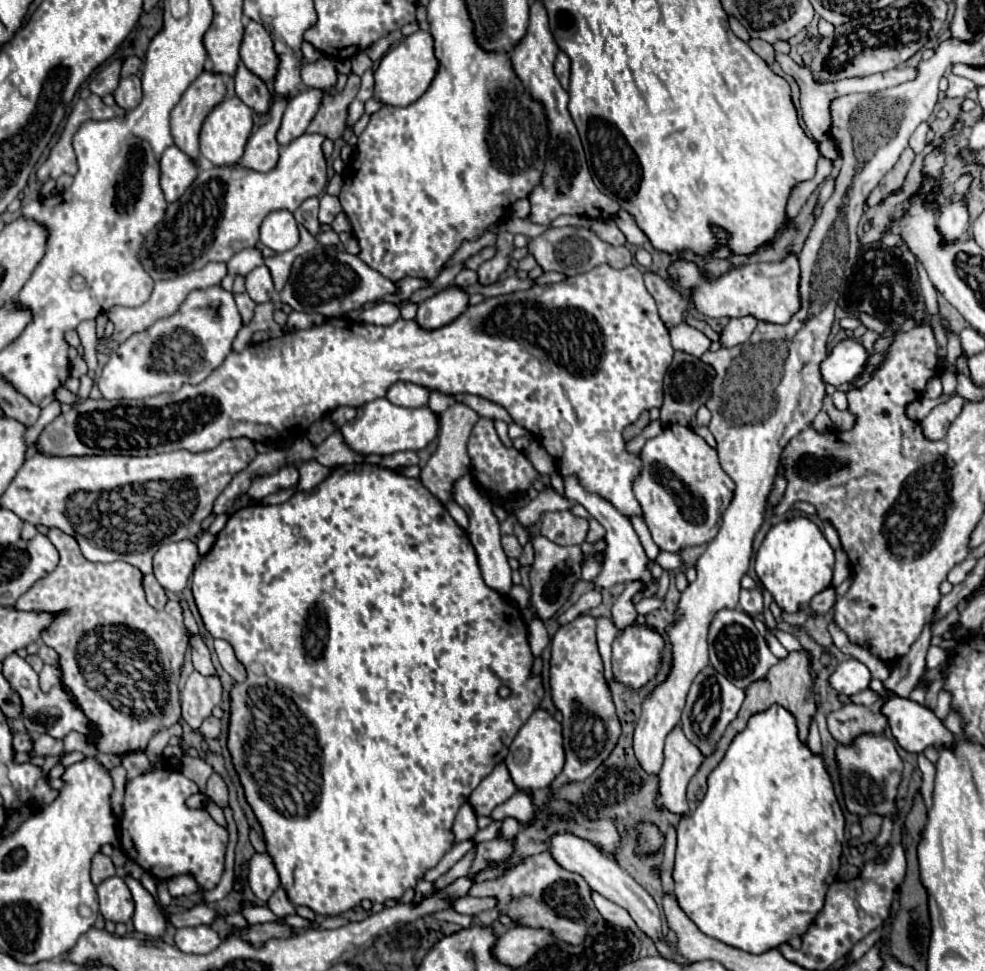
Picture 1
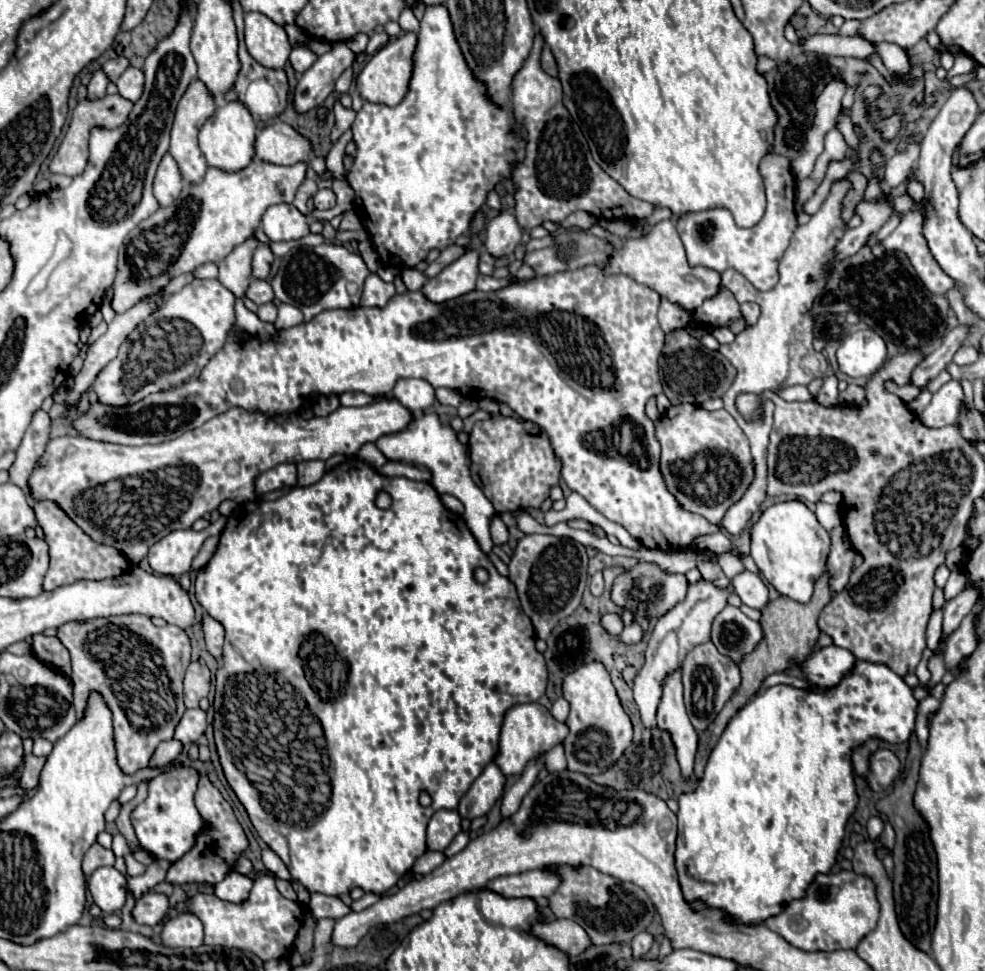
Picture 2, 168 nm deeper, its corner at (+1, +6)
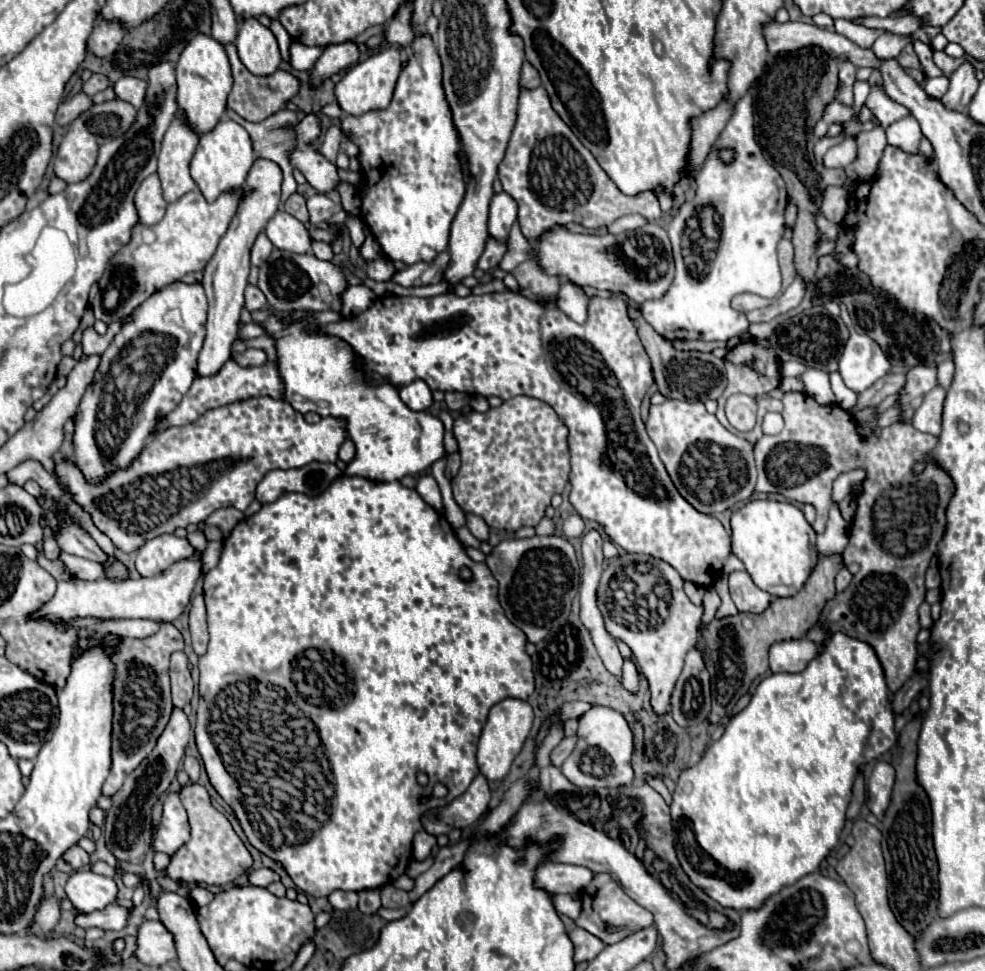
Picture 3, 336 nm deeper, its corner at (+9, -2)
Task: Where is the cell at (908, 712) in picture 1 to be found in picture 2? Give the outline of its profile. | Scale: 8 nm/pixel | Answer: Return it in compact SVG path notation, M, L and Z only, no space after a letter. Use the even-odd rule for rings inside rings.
M862 660L856 662L850 676L846 676L836 688L824 694L796 690L790 686L774 686L754 696L726 726L724 734L720 736L716 748L712 750L708 758L704 776L698 782L698 788L692 794L682 794L678 798L680 810L678 810L678 838L676 838L676 858L678 858L676 870L680 876L680 886L682 886L682 894L686 902L688 904L702 902L706 908L724 910L728 914L726 918L728 922L744 924L744 926L758 926L758 924L764 924L768 918L780 914L786 906L784 902L804 898L808 886L814 882L814 876L818 872L830 872L832 864L836 862L836 854L839 853L845 835L846 822L858 802L858 796L854 790L854 778L852 778L852 762L850 762L852 748L872 736L888 740L890 744L910 740L914 726L916 726L916 712L918 712L918 700L914 698L912 688L898 674L890 672L882 664L870 664Z

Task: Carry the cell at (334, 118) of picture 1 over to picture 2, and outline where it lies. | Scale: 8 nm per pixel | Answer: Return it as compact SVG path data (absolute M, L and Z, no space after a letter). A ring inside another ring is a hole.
M348 68L342 72L342 76L336 80L336 92L348 92L348 88L354 84L354 70Z

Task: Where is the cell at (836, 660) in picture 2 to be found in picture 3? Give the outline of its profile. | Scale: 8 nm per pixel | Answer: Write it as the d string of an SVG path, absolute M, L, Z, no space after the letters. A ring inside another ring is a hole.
M808 638L782 640L770 648L772 672L802 672L806 664L818 654L818 646Z

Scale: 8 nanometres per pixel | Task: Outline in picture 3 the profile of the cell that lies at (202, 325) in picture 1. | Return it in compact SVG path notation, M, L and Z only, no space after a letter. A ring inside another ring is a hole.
M172 282L166 288L154 292L150 298L146 298L132 312L132 318L122 324L120 332L114 336L114 340L102 354L102 364L80 402L78 414L74 416L72 460L80 468L88 484L100 484L112 472L126 470L128 466L132 466L132 462L142 452L146 440L154 438L158 420L170 414L178 406L182 396L188 392L194 380L196 358L206 334L204 330L206 312L208 312L208 300L202 284Z

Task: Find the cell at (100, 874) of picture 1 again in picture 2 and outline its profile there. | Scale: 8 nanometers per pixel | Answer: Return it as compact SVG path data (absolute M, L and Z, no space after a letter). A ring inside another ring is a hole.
M92 844L90 850L86 852L84 860L82 860L82 870L84 870L86 878L90 878L96 868L100 868L100 866L112 866L112 864L114 864L112 850L102 848L100 844Z

